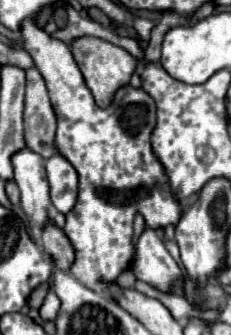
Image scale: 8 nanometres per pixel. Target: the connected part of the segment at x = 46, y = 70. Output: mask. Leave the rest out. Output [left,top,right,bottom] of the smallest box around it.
[22,20,182,292]

